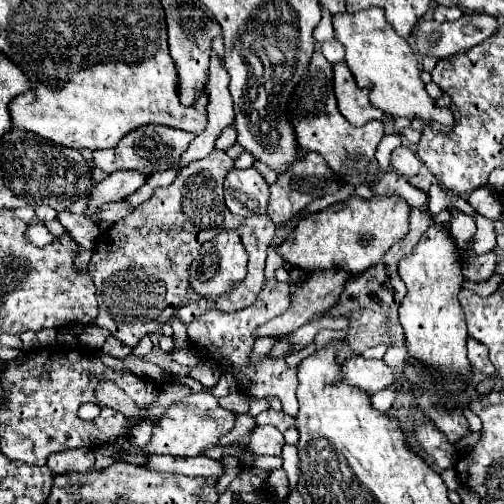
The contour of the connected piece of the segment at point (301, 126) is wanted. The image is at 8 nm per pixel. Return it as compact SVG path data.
M320 50L314 52L314 58L306 70L306 74L302 76L302 82L296 88L296 100L304 104L304 112L294 112L290 114L290 122L296 130L296 138L298 138L298 148L300 154L304 152L318 152L322 154L322 158L326 158L326 164L340 176L348 174L348 182L342 178L342 184L368 184L376 196L402 196L412 208L414 206L422 206L422 210L426 212L428 208L428 196L414 188L412 184L408 184L402 176L398 176L396 172L386 172L382 174L378 170L378 162L374 158L376 154L376 146L384 136L384 126L378 120L372 120L368 124L364 124L362 128L350 126L346 122L346 118L340 114L340 110L336 108L336 98L332 92L332 64L320 54Z

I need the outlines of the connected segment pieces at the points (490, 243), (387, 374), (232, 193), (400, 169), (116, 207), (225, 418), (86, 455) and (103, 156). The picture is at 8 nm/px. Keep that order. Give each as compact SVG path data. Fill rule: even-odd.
M476 212L476 236L474 236L474 252L484 254L496 248L496 238L494 238L494 222L490 218L484 218Z
M354 356L344 362L344 374L346 380L352 386L358 386L366 390L368 394L380 392L382 388L390 386L394 382L394 374L390 366L382 360L368 360L364 356Z
M256 168L230 170L224 178L224 200L232 214L254 216L266 214L270 190Z
M400 146L400 148L396 148L392 152L392 162L390 164L392 164L392 168L398 174L402 174L402 176L414 176L414 174L418 174L418 168L420 168L422 162L408 148Z
M126 200L112 202L110 206L102 206L102 214L98 214L98 222L100 222L100 220L118 222L118 220L126 218L126 216L128 216L132 210L134 210L134 206L130 206Z
M204 392L204 394L190 394L190 396L186 396L184 400L172 404L172 406L168 408L168 412L156 422L152 440L150 440L150 444L146 444L146 446L142 448L142 452L146 452L146 454L172 454L172 456L198 456L198 454L202 454L206 448L212 448L212 446L218 442L220 436L224 436L224 434L228 434L228 432L232 430L234 418L236 418L234 412L224 410L212 394L206 394L206 392Z
M88 448L58 452L58 454L52 454L48 458L46 466L54 474L62 474L62 472L86 472L86 470L90 470L94 466L94 454Z
M142 126L128 136L124 136L118 146L106 148L106 150L96 150L92 162L102 168L106 174L116 172L116 170L138 170L142 174L156 174L168 168L178 168L182 152L188 148L188 144L194 140L194 134L186 134L184 130L174 130L168 126Z

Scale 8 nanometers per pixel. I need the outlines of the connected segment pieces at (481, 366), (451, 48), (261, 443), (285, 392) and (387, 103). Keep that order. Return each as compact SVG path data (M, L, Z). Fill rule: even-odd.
M472 338L468 340L468 362L472 364L474 370L482 372L484 376L496 376L494 366L490 366L488 354L486 354L486 346L482 346L480 342L474 342Z
M488 14L462 16L454 22L436 22L420 18L416 30L416 48L422 56L434 56L436 60L450 60L460 52L468 52L478 46L490 34L496 32L496 18Z
M268 424L268 426L256 426L252 436L250 436L250 448L254 450L254 454L258 456L280 456L284 446L284 436L282 432Z
M276 278L272 280L264 280L262 290L256 298L256 302L252 306L248 306L238 312L224 313L219 310L208 310L205 314L187 325L188 344L192 346L192 350L206 360L208 366L218 366L220 362L222 368L226 368L226 372L230 372L240 388L242 394L252 396L252 398L266 398L266 396L276 396L282 404L282 411L288 412L290 416L296 416L298 412L298 404L296 404L296 370L288 368L284 358L288 354L296 354L300 350L304 350L300 344L294 344L282 336L276 336L276 342L286 342L290 346L290 350L284 356L278 358L270 358L270 354L258 358L256 364L250 362L250 356L254 352L254 344L258 340L256 328L266 324L268 320L272 320L274 316L280 316L288 310L290 306L290 286L288 282L278 282Z
M372 6L354 14L334 14L334 38L344 46L344 62L350 66L350 72L360 88L372 84L370 100L382 112L392 116L422 118L424 122L436 120L442 126L452 126L454 118L448 108L436 108L434 100L426 94L424 82L418 76L418 62L404 38L400 38L394 28L384 20L384 10Z

